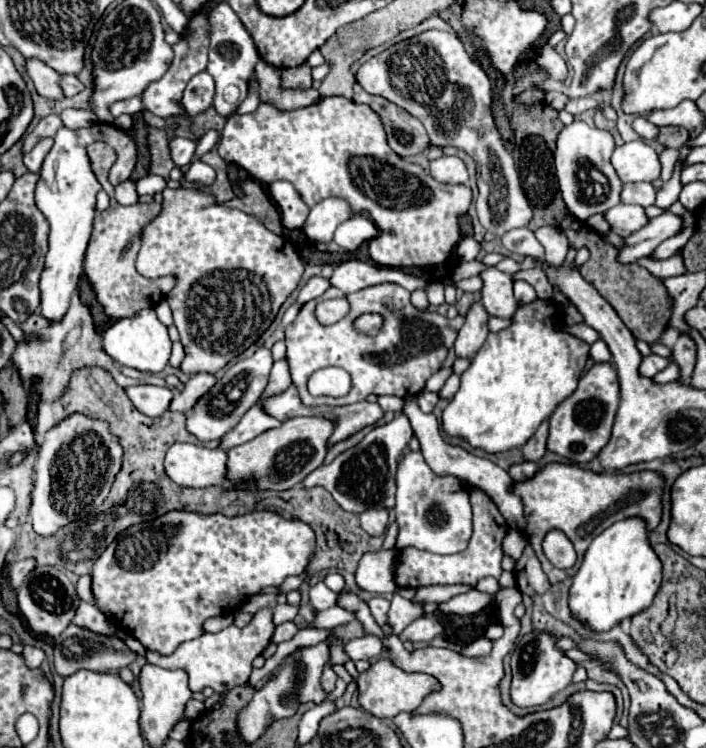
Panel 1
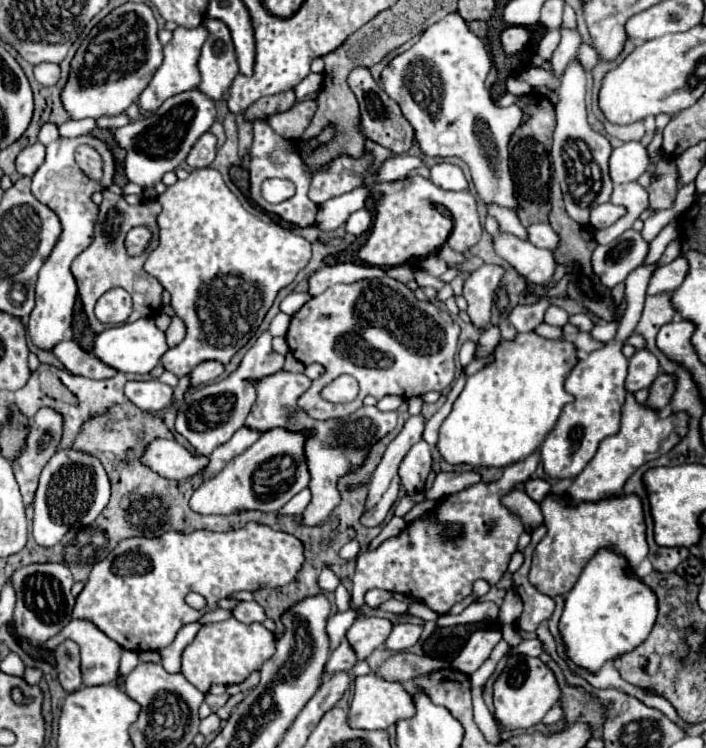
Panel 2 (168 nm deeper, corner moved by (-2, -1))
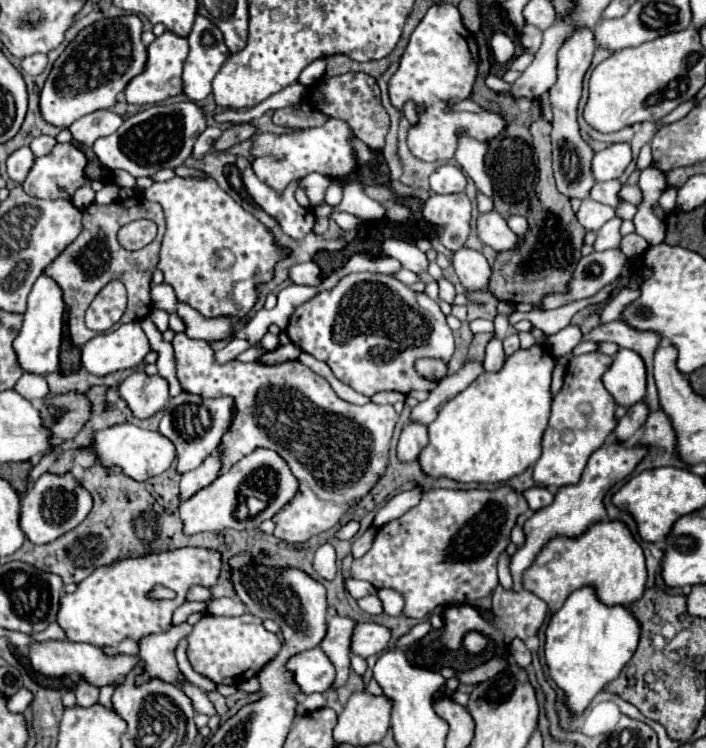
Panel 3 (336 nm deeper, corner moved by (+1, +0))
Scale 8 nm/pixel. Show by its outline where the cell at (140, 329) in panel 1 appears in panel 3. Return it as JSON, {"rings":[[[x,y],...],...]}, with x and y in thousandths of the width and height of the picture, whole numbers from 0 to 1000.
{"rings":[[[187,429],[161,443],[142,445],[119,459],[113,467],[113,480],[125,499],[150,504],[156,499],[193,491],[198,483],[204,483],[210,469],[210,451],[204,448],[198,432]]]}

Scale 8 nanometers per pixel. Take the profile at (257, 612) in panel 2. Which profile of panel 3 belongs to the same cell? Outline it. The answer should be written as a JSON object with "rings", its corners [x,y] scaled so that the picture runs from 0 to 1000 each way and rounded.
{"rings":[[[312,798],[312,801],[300,801],[295,806],[295,820],[300,822],[317,822],[317,825],[329,825],[329,822],[343,822],[348,817],[348,811],[329,798]]]}

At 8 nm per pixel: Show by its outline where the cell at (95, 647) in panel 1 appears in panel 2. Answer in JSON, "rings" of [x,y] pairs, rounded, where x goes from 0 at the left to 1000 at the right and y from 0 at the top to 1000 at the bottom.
{"rings":[[[89,856],[81,864],[81,898],[84,898],[84,912],[95,925],[103,925],[118,917],[112,890],[115,890],[112,864],[103,856]]]}

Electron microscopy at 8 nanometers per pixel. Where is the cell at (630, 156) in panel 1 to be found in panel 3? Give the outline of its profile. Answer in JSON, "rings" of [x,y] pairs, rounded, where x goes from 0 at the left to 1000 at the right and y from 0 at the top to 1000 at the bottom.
{"rings":[[[870,191],[839,210],[839,237],[844,242],[875,239],[895,215],[895,202],[890,191]]]}

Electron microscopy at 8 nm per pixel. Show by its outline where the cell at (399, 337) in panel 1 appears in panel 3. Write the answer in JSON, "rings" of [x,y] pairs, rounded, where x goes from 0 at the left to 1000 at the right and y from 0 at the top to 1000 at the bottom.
{"rings":[[[538,365],[490,368],[473,386],[456,389],[445,400],[428,405],[411,424],[405,443],[416,461],[467,488],[470,499],[484,507],[484,512],[496,515],[501,523],[518,531],[527,531],[535,523],[612,523],[615,512],[592,504],[592,499],[586,496],[586,483],[592,477],[626,477],[629,483],[637,483],[643,472],[640,440],[635,437],[620,405],[606,400],[601,392],[586,392],[564,373]]]}

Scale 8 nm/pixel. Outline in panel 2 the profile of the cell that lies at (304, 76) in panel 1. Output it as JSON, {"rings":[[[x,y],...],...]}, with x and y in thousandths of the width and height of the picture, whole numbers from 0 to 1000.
{"rings":[[[404,120],[401,126],[384,126],[384,128],[375,128],[375,131],[367,131],[367,136],[356,139],[350,147],[347,147],[347,155],[353,160],[358,158],[378,158],[384,152],[392,152],[392,150],[404,150],[409,147],[415,139],[418,139],[418,120]]]}

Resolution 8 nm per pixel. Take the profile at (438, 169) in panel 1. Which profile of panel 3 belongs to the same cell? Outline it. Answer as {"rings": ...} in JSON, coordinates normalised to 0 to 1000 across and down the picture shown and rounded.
{"rings":[[[626,221],[609,234],[609,255],[612,258],[654,258],[660,250],[660,237],[654,226],[640,221]]]}

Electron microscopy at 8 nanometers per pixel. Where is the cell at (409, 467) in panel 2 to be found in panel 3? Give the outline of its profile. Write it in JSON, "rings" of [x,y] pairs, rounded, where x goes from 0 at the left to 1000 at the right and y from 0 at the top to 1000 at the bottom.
{"rings":[[[578,563],[569,571],[567,587],[564,587],[564,614],[589,616],[589,611],[603,595],[606,595],[606,574],[592,563]]]}

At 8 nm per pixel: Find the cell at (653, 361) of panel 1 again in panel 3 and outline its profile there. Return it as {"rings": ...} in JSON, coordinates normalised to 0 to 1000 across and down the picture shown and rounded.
{"rings":[[[878,467],[867,488],[853,501],[853,512],[870,531],[873,541],[895,544],[915,528],[915,491],[904,472]]]}

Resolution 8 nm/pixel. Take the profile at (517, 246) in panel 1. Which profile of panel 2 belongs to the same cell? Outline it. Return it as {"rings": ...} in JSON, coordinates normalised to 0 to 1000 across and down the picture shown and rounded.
{"rings":[[[693,275],[690,281],[707,297],[707,307],[712,313],[727,313],[735,321],[746,321],[746,305],[735,297],[735,291],[727,281],[718,281],[718,278],[710,278],[710,275]]]}

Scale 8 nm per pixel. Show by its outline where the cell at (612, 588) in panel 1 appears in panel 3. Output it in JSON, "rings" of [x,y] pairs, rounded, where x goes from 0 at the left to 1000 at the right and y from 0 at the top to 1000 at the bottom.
{"rings":[[[839,785],[819,787],[810,793],[796,814],[782,822],[773,838],[771,881],[776,889],[779,908],[802,929],[802,945],[813,959],[836,943],[836,937],[861,913],[867,913],[884,889],[895,881],[907,854],[907,836],[887,811],[853,809]]]}

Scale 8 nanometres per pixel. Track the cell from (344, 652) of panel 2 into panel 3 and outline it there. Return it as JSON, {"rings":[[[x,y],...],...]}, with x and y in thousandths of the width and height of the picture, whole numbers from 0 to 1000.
{"rings":[[[453,865],[419,873],[408,881],[408,897],[431,929],[459,926],[473,916],[473,889],[456,873]]]}

